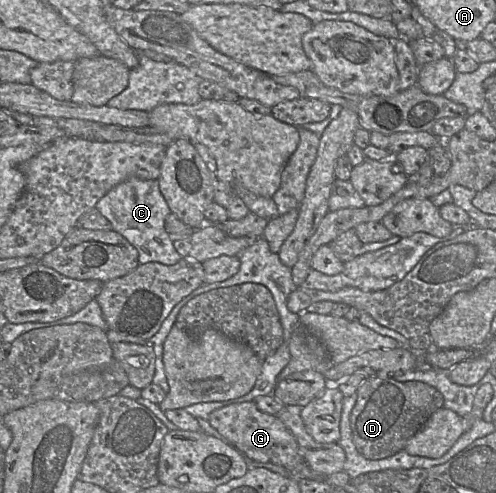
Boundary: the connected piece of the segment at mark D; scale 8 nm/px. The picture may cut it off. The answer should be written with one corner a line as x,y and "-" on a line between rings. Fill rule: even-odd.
367,376
359,386
350,415
352,439
366,459
380,460
404,450
407,442
425,425
431,415
443,407
443,395
421,381
397,381
392,377

